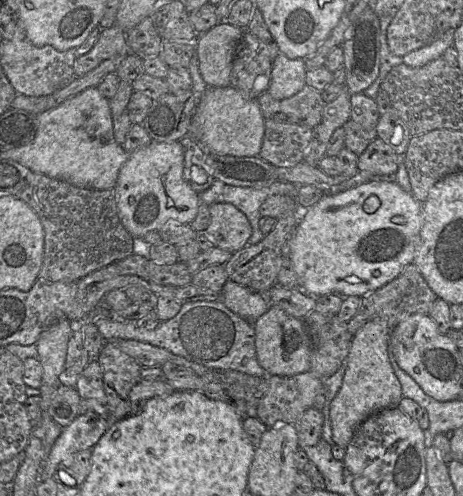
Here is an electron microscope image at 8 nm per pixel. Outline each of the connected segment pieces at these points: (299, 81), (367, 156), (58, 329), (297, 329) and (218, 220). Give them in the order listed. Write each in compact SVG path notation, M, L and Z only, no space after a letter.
M280 52L272 62L267 91L277 100L289 98L306 85L306 72L305 59L290 59Z
M377 137L358 156L357 167L359 171L374 175L395 175L400 159L388 144Z
M60 319L39 335L35 346L42 365L42 383L58 386L61 384L59 375L65 368L71 333L71 321Z
M270 305L268 311L254 321L253 328L258 363L269 375L294 376L310 370L312 346L303 319Z
M231 203L209 205L210 222L205 230L214 246L235 253L246 246L252 234L246 215Z

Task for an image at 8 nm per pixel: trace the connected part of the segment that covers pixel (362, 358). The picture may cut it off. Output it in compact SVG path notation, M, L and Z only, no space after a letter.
M383 319L367 322L353 336L347 356L342 385L330 404L330 426L336 445L346 448L358 426L370 415L397 407L403 398L402 389L388 358L389 328Z

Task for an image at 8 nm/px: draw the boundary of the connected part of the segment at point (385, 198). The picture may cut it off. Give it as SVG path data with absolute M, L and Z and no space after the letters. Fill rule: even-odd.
M372 180L336 195L323 194L322 198L315 205L305 210L304 218L298 224L290 239L289 258L293 264L294 271L299 277L298 290L302 290L304 293L315 298L327 294L338 294L341 297L363 297L392 281L407 265L413 263L418 237L423 223L422 207L423 203L419 202L413 196L412 192L406 192L396 181L390 180ZM394 216L402 216L405 222L402 224L392 222L391 219Z

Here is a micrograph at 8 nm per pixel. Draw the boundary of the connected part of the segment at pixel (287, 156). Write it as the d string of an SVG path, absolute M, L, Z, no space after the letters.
M265 119L265 131L258 157L274 167L293 167L304 161L313 128Z

